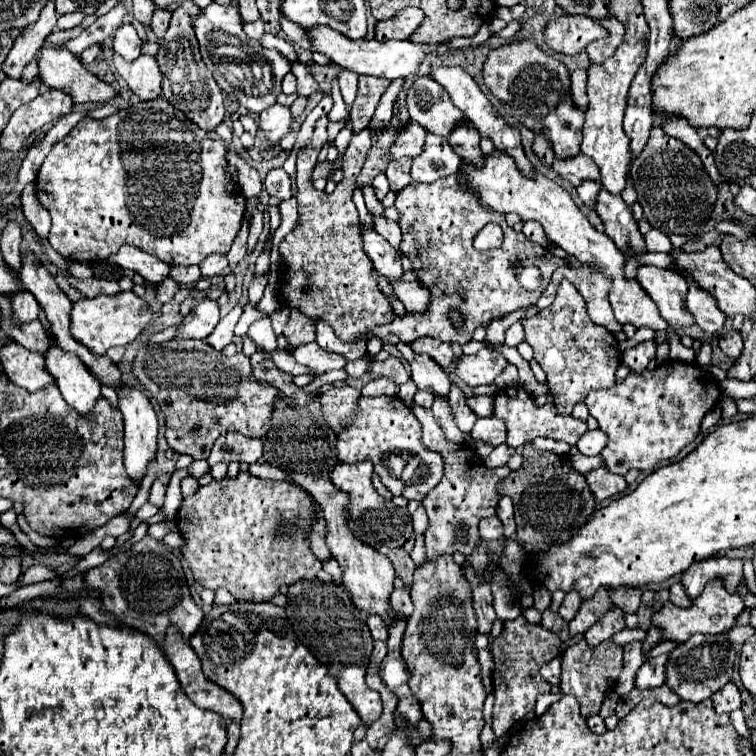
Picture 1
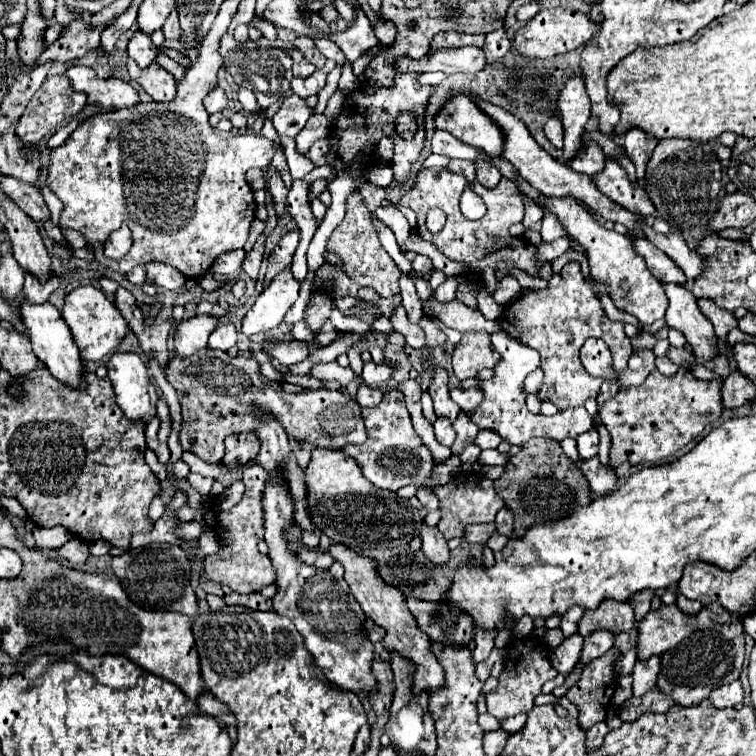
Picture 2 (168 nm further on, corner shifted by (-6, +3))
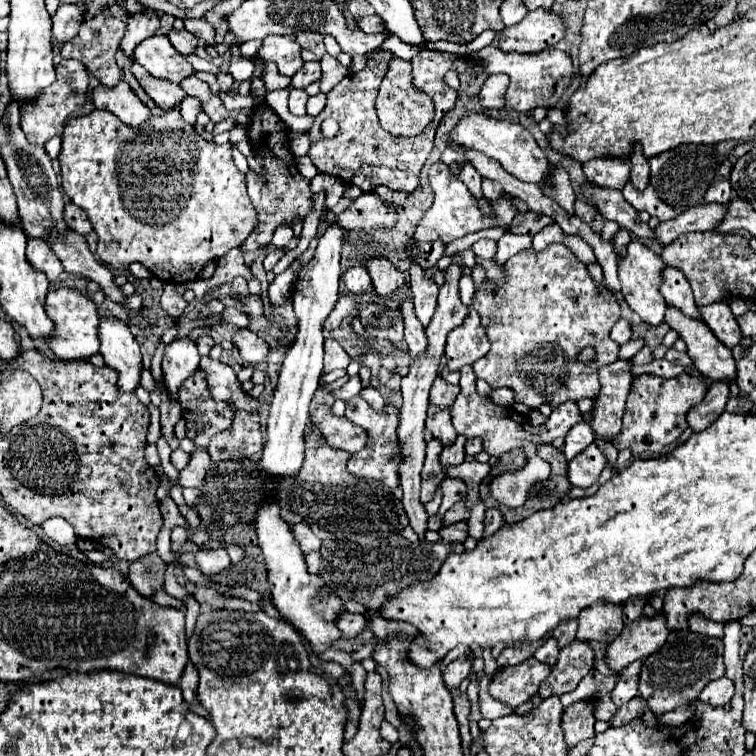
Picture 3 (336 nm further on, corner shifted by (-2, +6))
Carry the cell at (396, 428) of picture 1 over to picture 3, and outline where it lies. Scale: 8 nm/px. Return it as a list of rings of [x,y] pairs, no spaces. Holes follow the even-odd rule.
[[[354,396],[346,402],[346,414],[344,416],[368,432],[366,448],[352,454],[352,458],[348,460],[350,474],[362,476],[362,478],[374,478],[374,480],[384,482],[388,488],[396,488],[400,484],[400,464],[402,464],[402,448],[400,448],[400,438],[396,434],[398,408],[392,402],[386,402],[384,410],[378,412],[368,402],[364,402],[360,396]]]

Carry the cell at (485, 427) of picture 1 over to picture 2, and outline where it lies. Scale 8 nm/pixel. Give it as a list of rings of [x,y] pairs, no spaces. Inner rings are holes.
[[[482,429],[480,433],[478,433],[478,437],[476,437],[476,445],[480,447],[480,449],[496,449],[498,445],[500,445],[500,435],[498,433],[492,433],[492,431],[486,431],[486,429]]]

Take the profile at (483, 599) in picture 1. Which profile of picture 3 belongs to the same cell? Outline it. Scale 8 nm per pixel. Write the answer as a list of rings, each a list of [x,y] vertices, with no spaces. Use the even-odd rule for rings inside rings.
[[[472,654],[470,658],[458,658],[456,662],[448,664],[446,670],[444,670],[444,682],[446,682],[446,686],[448,686],[448,688],[460,686],[462,680],[470,674],[472,662],[474,662],[474,654]]]

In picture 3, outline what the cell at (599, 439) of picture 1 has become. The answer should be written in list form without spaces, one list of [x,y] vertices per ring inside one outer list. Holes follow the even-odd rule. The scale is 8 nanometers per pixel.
[[[578,422],[568,434],[566,434],[566,444],[564,444],[564,456],[566,460],[572,460],[578,456],[582,450],[586,450],[594,442],[594,432],[586,422]]]

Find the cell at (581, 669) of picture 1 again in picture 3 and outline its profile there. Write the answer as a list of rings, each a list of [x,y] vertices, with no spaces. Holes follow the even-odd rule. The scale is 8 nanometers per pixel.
[[[584,698],[584,700],[578,700],[578,702],[570,704],[564,710],[562,730],[564,730],[564,740],[566,740],[568,748],[572,748],[574,744],[578,744],[584,738],[594,736],[596,704],[598,704],[596,698]]]

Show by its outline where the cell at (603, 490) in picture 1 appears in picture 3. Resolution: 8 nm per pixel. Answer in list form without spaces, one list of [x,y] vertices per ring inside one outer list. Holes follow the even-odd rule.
[[[590,444],[584,452],[580,452],[576,458],[568,462],[568,478],[572,486],[590,488],[598,480],[604,464],[604,454],[596,448],[596,444]]]

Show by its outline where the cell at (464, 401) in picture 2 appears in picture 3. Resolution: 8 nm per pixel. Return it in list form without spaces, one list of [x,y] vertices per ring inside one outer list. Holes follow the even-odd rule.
[[[436,378],[434,386],[430,390],[430,402],[440,408],[450,408],[454,404],[454,400],[458,398],[458,390],[460,390],[460,386],[452,386],[452,384],[444,382],[442,378]]]

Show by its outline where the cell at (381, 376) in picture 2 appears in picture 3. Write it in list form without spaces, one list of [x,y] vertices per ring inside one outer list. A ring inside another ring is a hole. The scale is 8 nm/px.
[[[356,374],[356,376],[352,376],[342,388],[338,388],[338,390],[334,390],[332,394],[334,394],[334,398],[342,398],[342,400],[350,400],[352,396],[356,396],[358,392],[362,390],[362,378]]]

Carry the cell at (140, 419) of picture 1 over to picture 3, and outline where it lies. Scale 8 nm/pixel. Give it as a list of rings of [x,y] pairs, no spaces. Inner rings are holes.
[[[102,318],[100,352],[104,356],[106,366],[116,370],[118,374],[118,392],[134,392],[140,386],[142,354],[128,326],[116,318]]]

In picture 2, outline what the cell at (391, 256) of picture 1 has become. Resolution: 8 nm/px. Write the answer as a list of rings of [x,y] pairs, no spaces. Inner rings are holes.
[[[410,277],[400,279],[400,297],[402,297],[402,305],[404,305],[406,313],[408,313],[408,321],[418,323],[424,317],[424,313],[422,313],[420,299],[416,295],[414,281],[410,281]]]

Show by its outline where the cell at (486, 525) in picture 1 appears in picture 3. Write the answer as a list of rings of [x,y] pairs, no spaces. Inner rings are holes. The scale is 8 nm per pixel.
[[[462,520],[462,522],[456,522],[454,526],[446,526],[440,530],[444,542],[464,542],[468,538],[468,524]]]

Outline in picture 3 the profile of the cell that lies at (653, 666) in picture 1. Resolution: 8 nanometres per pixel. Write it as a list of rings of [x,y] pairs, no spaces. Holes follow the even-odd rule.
[[[642,660],[632,662],[626,670],[622,670],[620,680],[616,684],[616,688],[612,690],[612,700],[616,706],[626,704],[628,700],[632,700],[638,694],[638,678],[640,678],[640,670],[642,670]]]

